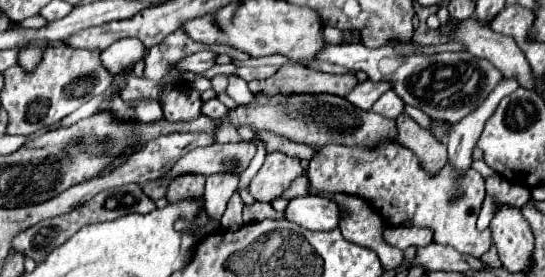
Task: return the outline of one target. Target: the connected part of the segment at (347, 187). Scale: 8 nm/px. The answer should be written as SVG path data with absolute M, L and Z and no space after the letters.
M387 143L379 151L367 151L367 147L323 147L307 167L309 183L315 189L339 191L361 197L375 207L385 227L427 227L433 231L433 241L451 245L459 253L481 259L493 245L491 229L477 231L475 221L485 199L485 179L467 169L463 175L455 175L455 169L447 163L441 171L431 175L425 171L417 155L397 143Z

